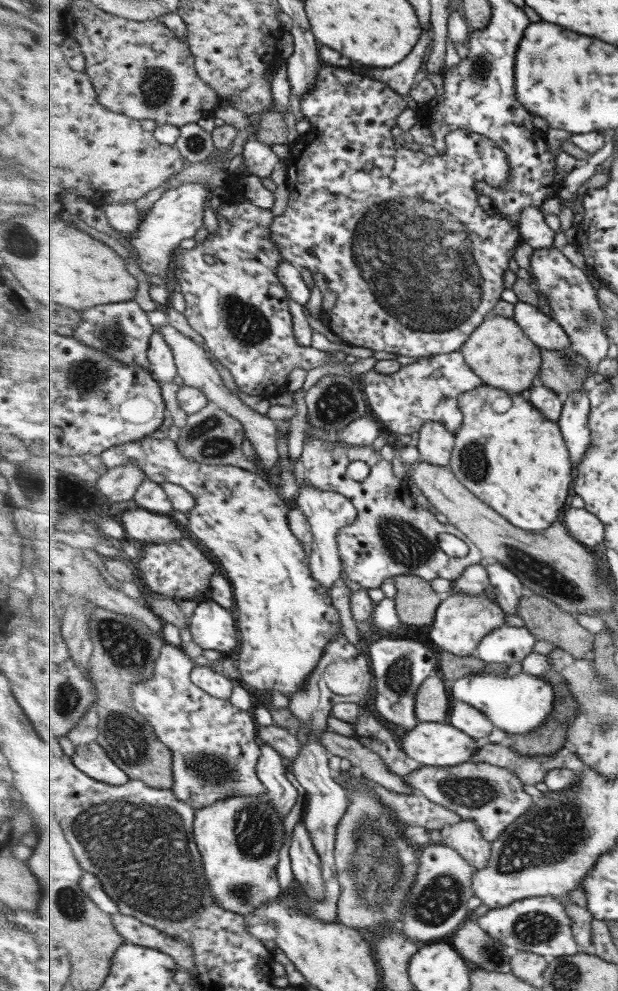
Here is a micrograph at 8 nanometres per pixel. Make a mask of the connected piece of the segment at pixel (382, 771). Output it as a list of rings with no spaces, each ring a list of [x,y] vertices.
[[[328,728],[323,730],[321,743],[331,755],[339,756],[342,760],[359,768],[368,782],[377,782],[391,792],[401,792],[407,795],[418,794],[404,776],[389,769],[389,765],[383,761],[383,757],[377,751],[365,747],[356,738],[339,734]]]

